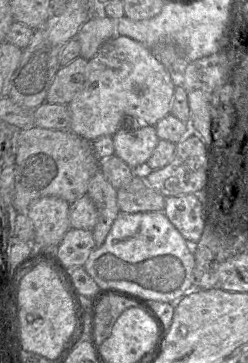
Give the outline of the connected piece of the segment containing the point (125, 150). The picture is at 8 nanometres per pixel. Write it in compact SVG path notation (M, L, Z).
M119 124L119 129L113 135L114 155L116 155L120 159L122 159L124 162L126 162L132 169L134 169L134 170L142 170L142 169L144 169L146 167L146 162L148 161L148 159L152 155L154 149L156 148L156 146L158 144L158 141L159 141L159 138L157 136L157 132L156 132L156 129L155 129L155 125L141 125L137 129L120 129L120 124Z

